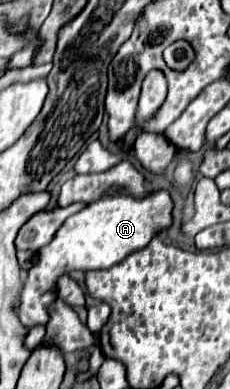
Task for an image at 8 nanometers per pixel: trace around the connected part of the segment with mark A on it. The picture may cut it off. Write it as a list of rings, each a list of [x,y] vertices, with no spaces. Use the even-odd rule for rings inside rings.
[[[166,190],[154,192],[144,200],[132,196],[110,196],[88,204],[84,210],[72,214],[64,220],[60,230],[54,234],[52,242],[38,250],[38,262],[26,270],[24,290],[20,296],[18,318],[24,328],[48,326],[48,308],[56,300],[56,282],[60,276],[72,270],[108,270],[122,262],[134,250],[144,248],[152,236],[172,222],[172,200]]]

